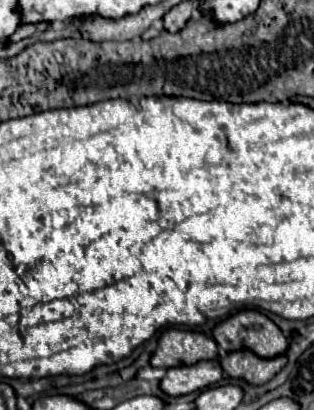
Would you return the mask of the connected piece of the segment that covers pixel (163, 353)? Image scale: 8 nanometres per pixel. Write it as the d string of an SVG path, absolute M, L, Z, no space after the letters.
M168 329L158 339L158 349L150 357L152 367L182 367L202 359L214 359L218 345L214 339L184 329Z

